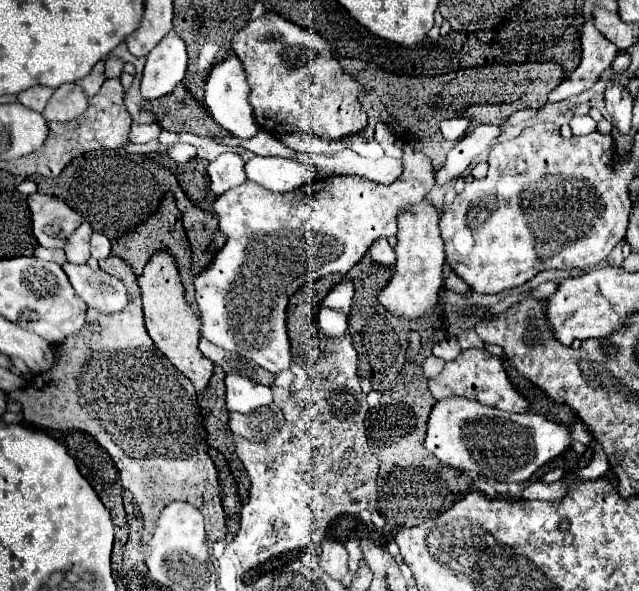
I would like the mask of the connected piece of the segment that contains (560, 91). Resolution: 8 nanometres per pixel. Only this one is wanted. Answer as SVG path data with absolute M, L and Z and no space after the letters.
M588 19L582 27L582 61L548 95L548 103L570 99L590 89L600 79L600 75L610 67L616 55L618 55L616 45L612 45L612 41L608 41L600 31L596 31L594 21Z

